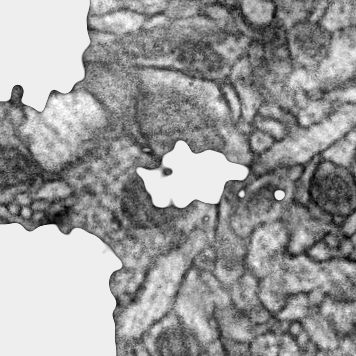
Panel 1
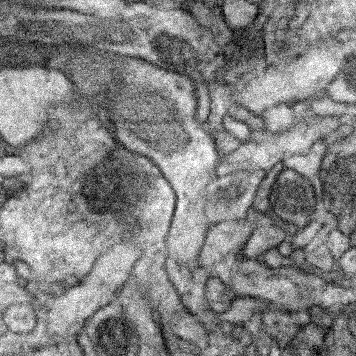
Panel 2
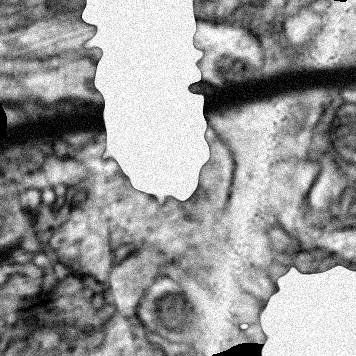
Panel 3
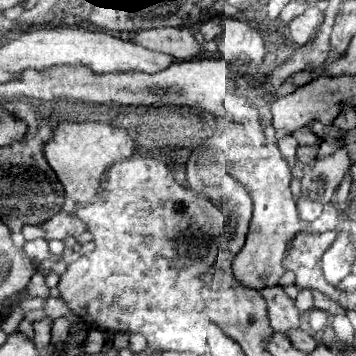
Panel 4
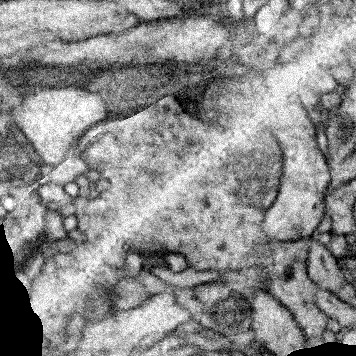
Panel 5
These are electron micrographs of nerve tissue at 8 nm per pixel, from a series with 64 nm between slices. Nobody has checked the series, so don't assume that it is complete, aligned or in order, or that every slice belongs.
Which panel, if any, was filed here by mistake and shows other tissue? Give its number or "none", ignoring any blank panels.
none

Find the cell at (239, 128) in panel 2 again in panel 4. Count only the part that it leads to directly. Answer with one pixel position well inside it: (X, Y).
(306, 139)

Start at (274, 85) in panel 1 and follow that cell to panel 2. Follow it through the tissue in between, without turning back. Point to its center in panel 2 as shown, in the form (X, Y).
(239, 75)

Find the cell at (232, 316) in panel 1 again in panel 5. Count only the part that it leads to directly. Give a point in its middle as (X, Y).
(328, 302)

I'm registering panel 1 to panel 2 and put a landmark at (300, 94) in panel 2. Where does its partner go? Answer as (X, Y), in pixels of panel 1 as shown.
(328, 85)

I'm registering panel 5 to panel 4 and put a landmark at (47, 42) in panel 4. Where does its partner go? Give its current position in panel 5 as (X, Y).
(13, 12)

